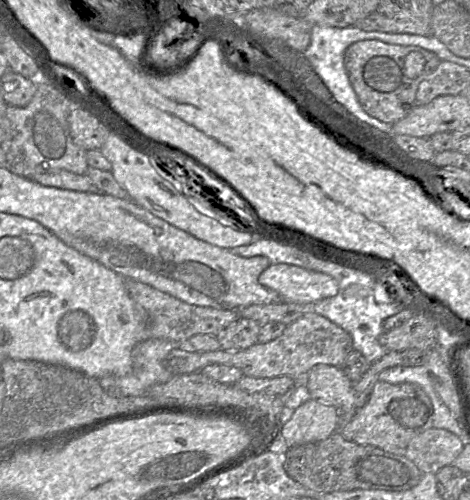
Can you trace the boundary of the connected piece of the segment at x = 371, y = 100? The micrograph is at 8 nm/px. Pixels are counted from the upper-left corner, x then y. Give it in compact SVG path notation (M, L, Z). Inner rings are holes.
M361 40L344 53L344 66L362 108L372 117L395 123L416 105L419 84L441 62L439 57L418 46L388 44L380 40Z

